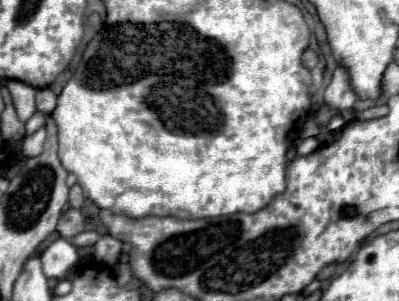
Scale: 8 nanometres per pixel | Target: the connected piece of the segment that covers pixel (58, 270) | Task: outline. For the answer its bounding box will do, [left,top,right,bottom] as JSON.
[41,238,79,280]

